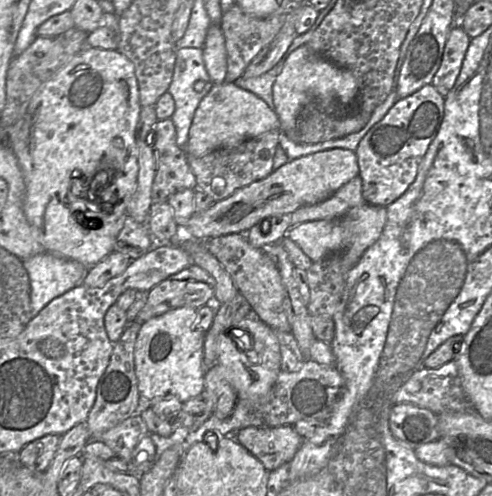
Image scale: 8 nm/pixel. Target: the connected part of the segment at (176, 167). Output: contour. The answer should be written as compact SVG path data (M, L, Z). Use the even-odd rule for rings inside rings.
M171 118L157 121L152 139L157 168L152 204L168 202L173 194L184 189L196 190L196 176L187 160L185 147L177 145L176 127Z

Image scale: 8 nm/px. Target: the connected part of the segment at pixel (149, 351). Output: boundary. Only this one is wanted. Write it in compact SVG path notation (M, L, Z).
M191 307L170 310L142 324L134 351L140 393L138 412L157 400L178 399L185 403L205 390L205 333L197 328L197 309Z

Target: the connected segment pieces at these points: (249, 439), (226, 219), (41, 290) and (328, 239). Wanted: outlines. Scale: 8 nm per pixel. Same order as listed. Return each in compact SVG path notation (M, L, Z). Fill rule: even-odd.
M292 426L245 427L236 433L235 439L268 471L289 462L304 440Z
M331 149L291 160L264 179L237 190L225 200L215 202L207 210L195 212L184 225L178 225L176 239L208 241L232 233L247 235L253 226L266 218L292 214L302 206L329 198L356 176L359 176L357 156L347 149Z
M50 253L22 261L30 281L32 318L53 299L82 284L88 270L79 262Z
M365 202L351 208L336 220L315 220L295 225L287 232L287 237L294 241L313 263L331 254L342 253L345 264L356 265L366 250L379 239L386 220L386 207Z

